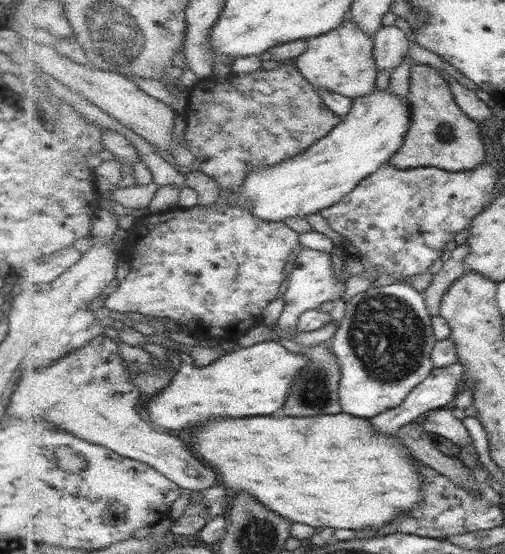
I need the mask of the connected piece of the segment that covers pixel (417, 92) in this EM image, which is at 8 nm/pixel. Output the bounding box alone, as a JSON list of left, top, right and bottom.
[391,62,486,172]

